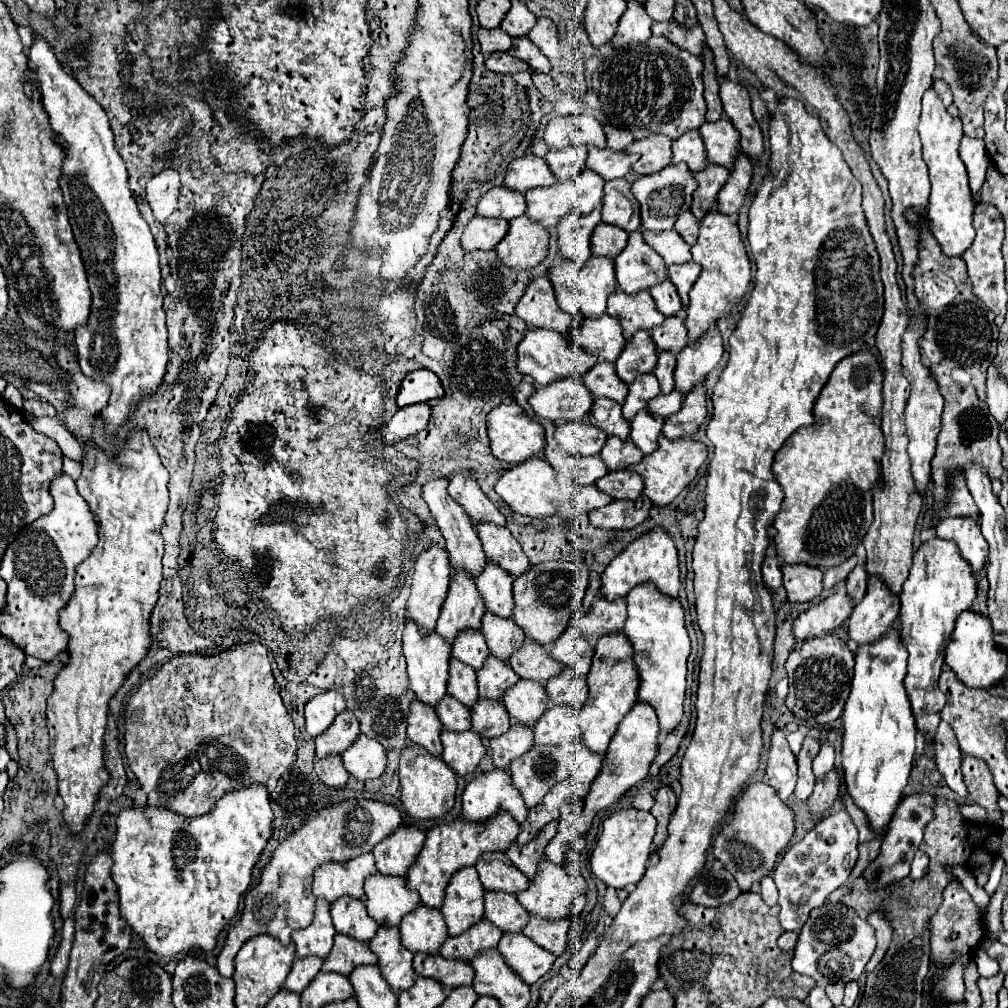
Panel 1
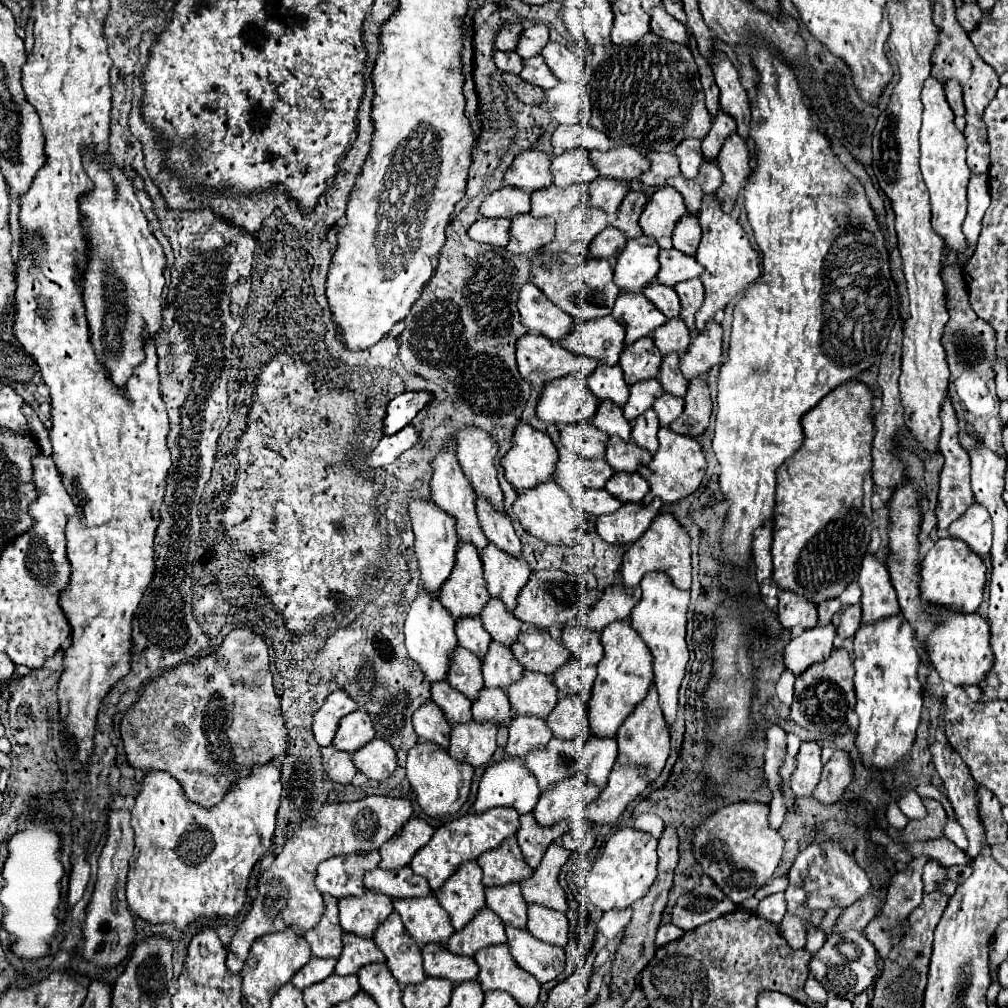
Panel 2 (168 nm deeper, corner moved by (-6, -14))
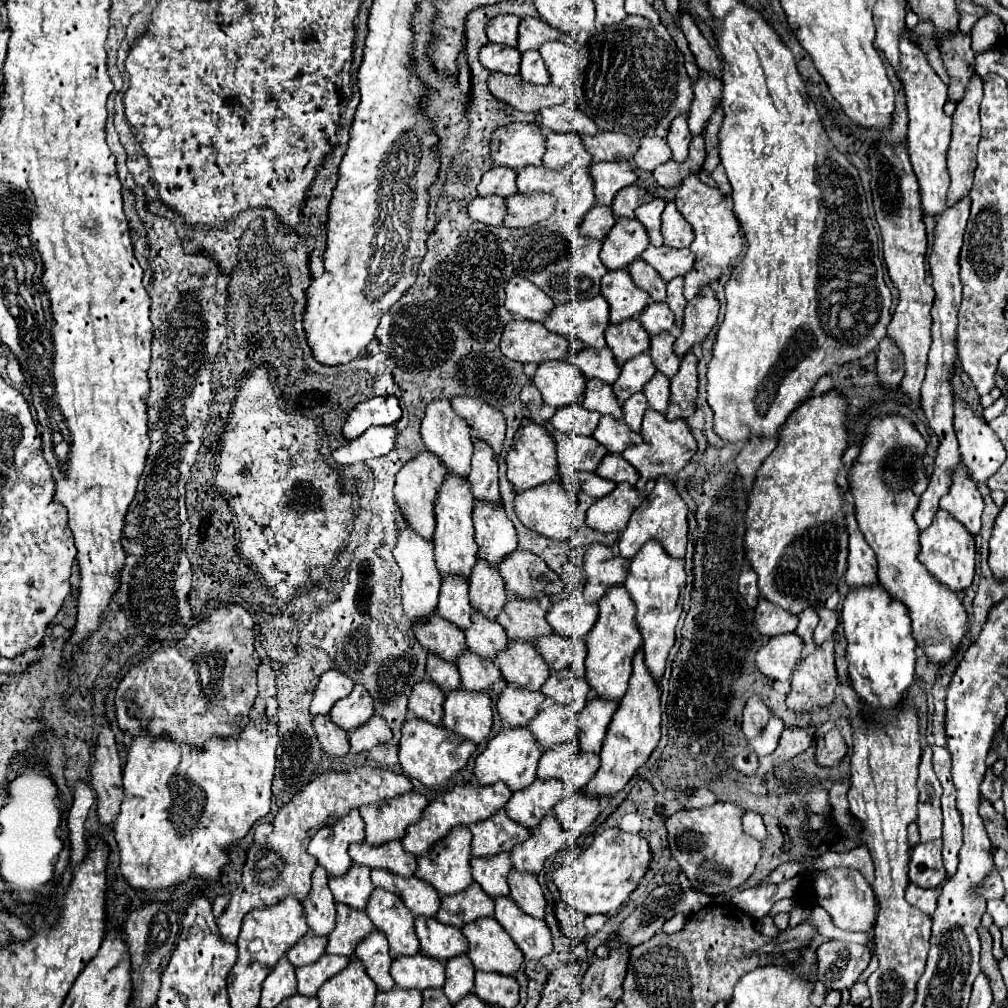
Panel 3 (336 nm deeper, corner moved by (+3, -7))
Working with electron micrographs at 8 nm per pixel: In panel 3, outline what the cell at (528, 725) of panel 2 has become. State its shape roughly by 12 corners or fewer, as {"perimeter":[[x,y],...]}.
{"perimeter":[[514,683],[498,697],[506,725],[522,727],[536,717],[546,695]]}

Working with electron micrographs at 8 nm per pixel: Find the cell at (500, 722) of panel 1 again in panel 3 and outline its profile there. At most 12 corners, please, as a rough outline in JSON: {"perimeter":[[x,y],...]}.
{"perimeter":[[468,649],[456,667],[462,687],[468,691],[490,691],[500,679],[494,661],[480,659]]}

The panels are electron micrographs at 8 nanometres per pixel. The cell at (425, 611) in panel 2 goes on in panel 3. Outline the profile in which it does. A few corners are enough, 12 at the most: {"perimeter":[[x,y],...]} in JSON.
{"perimeter":[[396,515],[394,559],[412,623],[436,611],[440,571],[432,543]]}

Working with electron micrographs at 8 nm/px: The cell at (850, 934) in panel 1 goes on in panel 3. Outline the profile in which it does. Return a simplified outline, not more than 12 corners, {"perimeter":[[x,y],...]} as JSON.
{"perimeter":[[828,941],[818,947],[816,977],[826,989],[850,989],[870,949]]}

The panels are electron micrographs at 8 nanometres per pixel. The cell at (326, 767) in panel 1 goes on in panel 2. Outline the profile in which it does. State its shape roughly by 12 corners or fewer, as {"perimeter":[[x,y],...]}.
{"perimeter":[[333,746],[321,748],[323,768],[343,786],[355,772],[351,754]]}

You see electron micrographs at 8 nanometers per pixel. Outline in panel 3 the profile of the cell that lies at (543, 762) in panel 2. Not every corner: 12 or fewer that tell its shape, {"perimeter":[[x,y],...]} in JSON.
{"perimeter":[[558,703],[530,723],[542,749],[576,735],[576,715]]}

